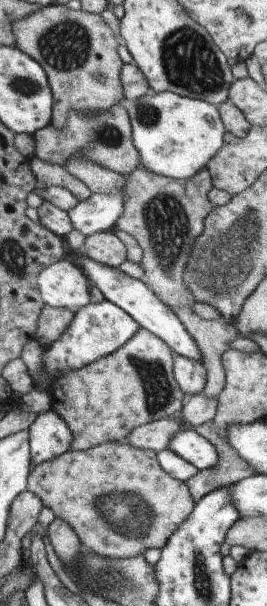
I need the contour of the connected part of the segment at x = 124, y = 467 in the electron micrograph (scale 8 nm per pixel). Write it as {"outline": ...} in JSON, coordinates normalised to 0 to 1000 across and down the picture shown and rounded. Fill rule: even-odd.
{"outline":[[[476,728],[390,731],[318,744],[270,739],[202,761],[135,767],[109,789],[109,809],[139,815],[169,838],[191,838],[217,856],[270,868],[322,904],[393,919],[468,922],[524,917],[554,904],[618,903],[734,835],[700,797],[622,779],[581,743],[528,741]]]}

